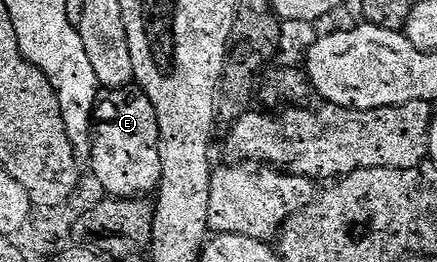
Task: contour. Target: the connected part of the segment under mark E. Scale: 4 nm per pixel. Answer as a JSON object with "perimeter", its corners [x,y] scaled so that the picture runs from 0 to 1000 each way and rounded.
{"perimeter":[[[318,328],[231,347],[208,504],[206,656],[233,695],[249,752],[330,756],[364,721],[371,603],[362,450],[343,374]]]}

